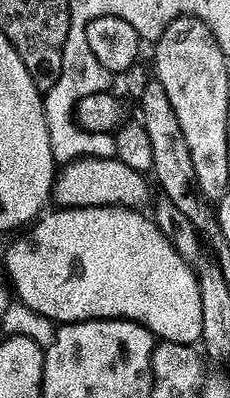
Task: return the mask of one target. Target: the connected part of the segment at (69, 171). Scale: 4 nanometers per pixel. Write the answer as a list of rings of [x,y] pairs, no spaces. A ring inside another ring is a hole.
[[[86,156],[80,160],[71,160],[56,171],[53,200],[61,208],[104,208],[114,204],[120,208],[139,210],[147,199],[152,199],[152,185],[149,180],[147,185],[147,180],[144,173],[133,170],[133,166],[125,166],[125,162],[116,160],[114,156]]]

